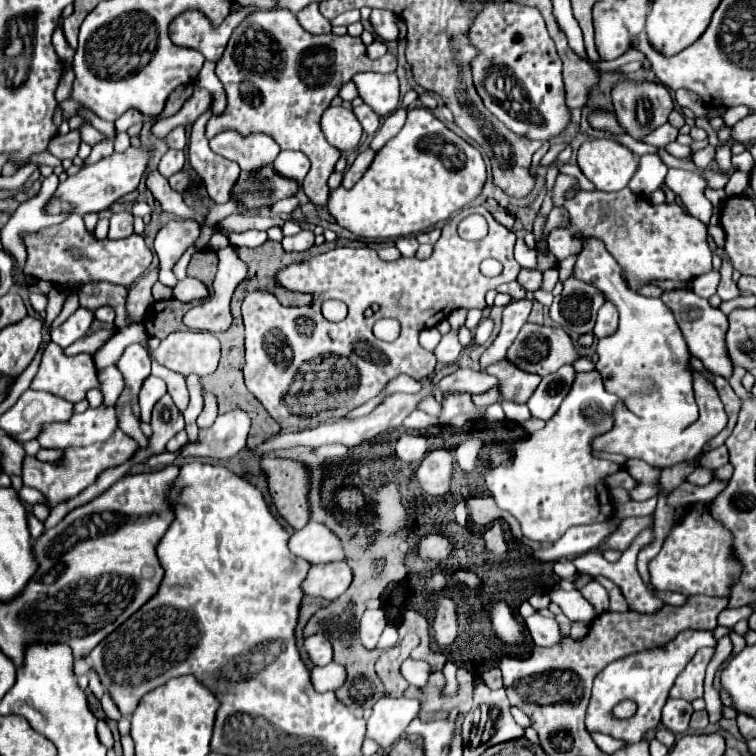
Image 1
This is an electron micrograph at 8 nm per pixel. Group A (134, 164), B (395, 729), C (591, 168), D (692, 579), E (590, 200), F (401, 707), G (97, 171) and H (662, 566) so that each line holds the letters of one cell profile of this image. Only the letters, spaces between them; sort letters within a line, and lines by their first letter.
A G
B F
C
D H
E

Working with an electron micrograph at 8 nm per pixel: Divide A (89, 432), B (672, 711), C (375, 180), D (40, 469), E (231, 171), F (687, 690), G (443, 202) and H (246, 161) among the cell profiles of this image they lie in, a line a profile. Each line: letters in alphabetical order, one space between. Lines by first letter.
A
B
C G
D
E
F
H

